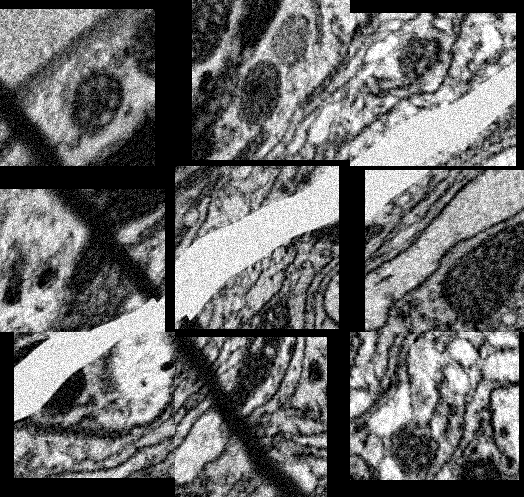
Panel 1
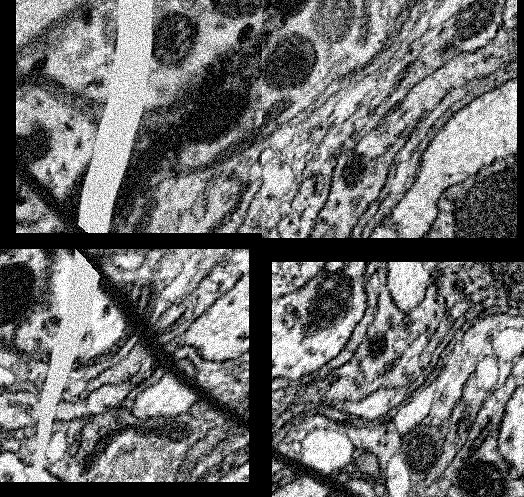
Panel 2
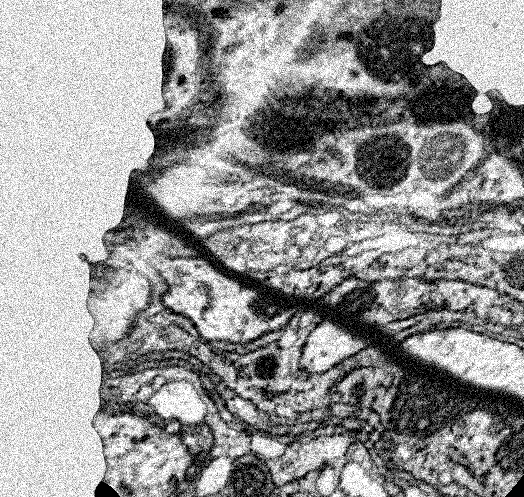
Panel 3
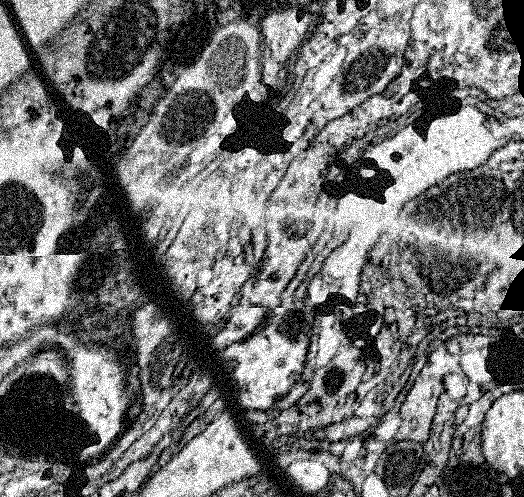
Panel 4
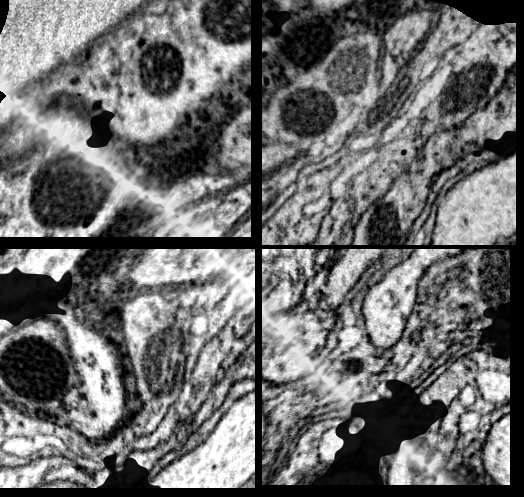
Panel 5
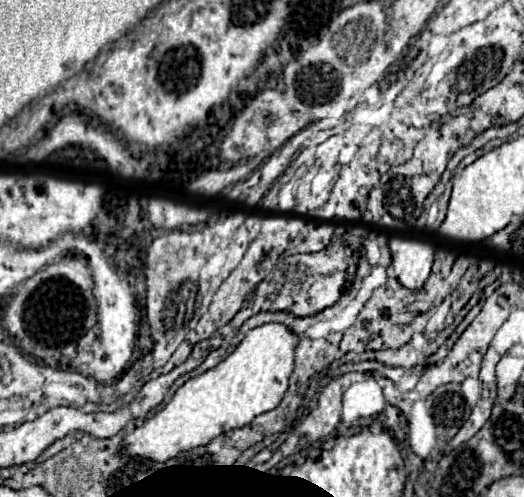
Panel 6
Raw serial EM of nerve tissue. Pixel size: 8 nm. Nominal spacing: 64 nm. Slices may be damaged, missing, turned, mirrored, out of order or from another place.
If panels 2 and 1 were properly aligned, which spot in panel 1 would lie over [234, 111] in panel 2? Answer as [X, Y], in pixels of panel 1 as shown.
[197, 154]

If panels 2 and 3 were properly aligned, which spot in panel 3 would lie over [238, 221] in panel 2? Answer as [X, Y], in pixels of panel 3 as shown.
[222, 228]

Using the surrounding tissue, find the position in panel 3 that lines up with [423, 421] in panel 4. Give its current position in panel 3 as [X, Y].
[289, 472]

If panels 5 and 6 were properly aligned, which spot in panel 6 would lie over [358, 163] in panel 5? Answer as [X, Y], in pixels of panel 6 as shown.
[368, 134]

